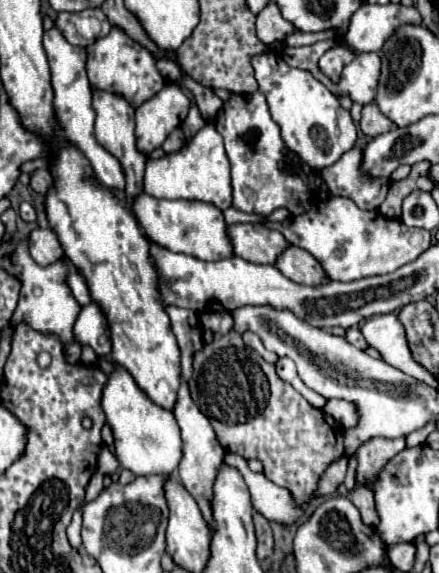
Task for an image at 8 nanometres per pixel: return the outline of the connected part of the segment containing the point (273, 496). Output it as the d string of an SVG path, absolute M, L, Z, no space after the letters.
M237 453L225 455L227 465L233 465L245 479L249 491L251 491L251 503L253 509L259 511L265 519L277 521L277 523L293 523L303 513L303 507L297 507L289 495L287 489L277 487L273 481L269 481L263 473L253 473L249 469L248 462Z

